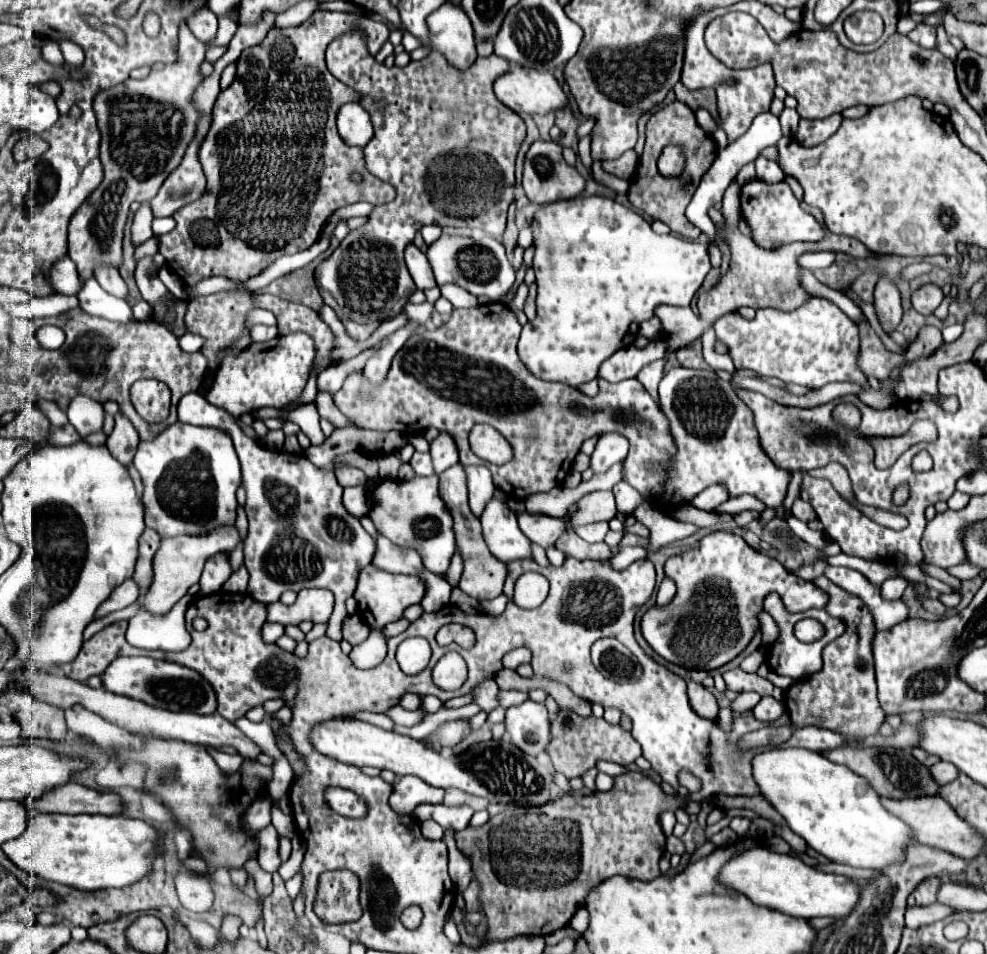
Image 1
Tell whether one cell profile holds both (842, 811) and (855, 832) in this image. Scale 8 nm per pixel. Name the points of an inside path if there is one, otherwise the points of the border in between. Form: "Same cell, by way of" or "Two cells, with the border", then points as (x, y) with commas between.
Same cell, by way of (846, 822)

